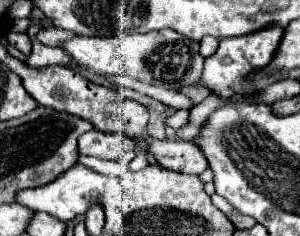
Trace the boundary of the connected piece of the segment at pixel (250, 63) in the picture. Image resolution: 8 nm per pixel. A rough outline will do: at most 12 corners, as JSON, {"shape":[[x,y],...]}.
{"shape":[[276,24],[222,38],[202,84],[230,98],[266,66],[284,30]]}

